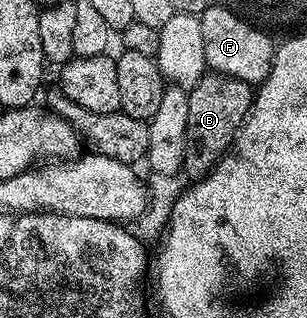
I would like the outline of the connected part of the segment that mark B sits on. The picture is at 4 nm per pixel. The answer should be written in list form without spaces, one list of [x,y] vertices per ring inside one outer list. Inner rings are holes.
[[[206,72],[191,87],[187,100],[187,144],[185,145],[185,165],[183,167],[184,173],[190,174],[190,179],[204,178],[216,166],[217,161],[228,152],[238,130],[245,122],[245,117],[249,115],[249,109],[253,107],[254,97],[255,90],[250,83],[235,80],[226,74]]]

